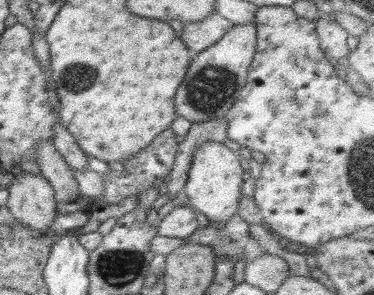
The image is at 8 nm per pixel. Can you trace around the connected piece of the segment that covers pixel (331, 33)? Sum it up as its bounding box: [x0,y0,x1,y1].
[316,17,349,64]

